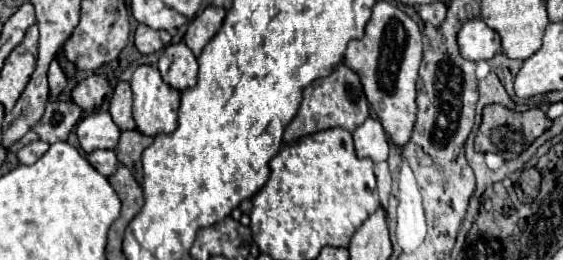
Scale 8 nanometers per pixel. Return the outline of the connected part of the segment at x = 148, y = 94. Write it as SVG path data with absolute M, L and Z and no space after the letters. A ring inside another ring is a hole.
M138 66L130 80L132 94L134 94L134 122L138 132L146 136L158 136L158 134L172 134L178 126L178 106L180 106L180 92L170 88L162 78L160 72L152 66Z

